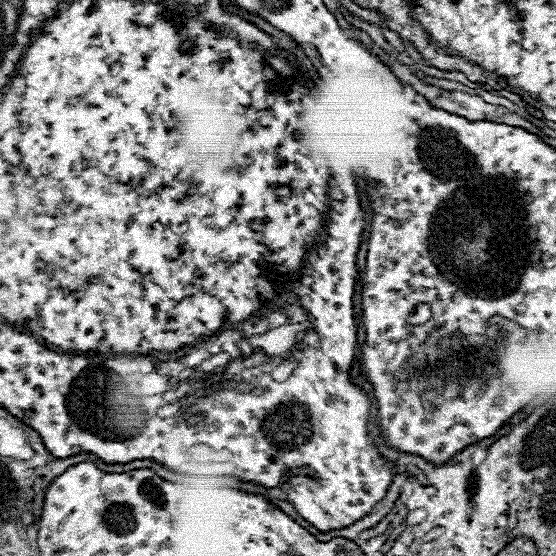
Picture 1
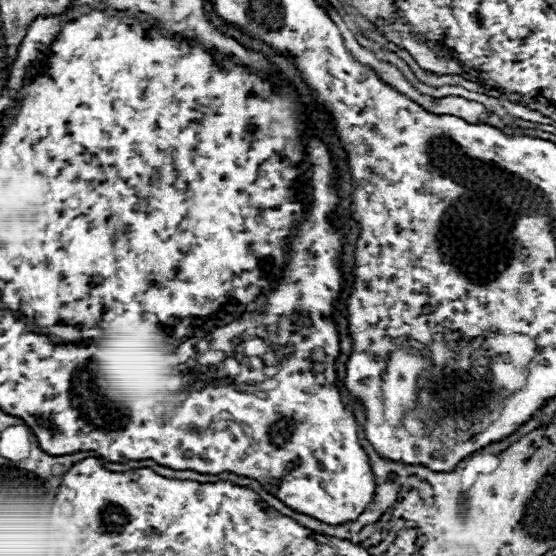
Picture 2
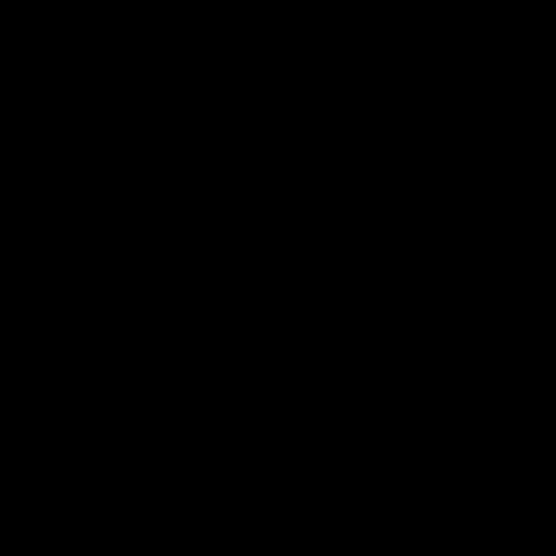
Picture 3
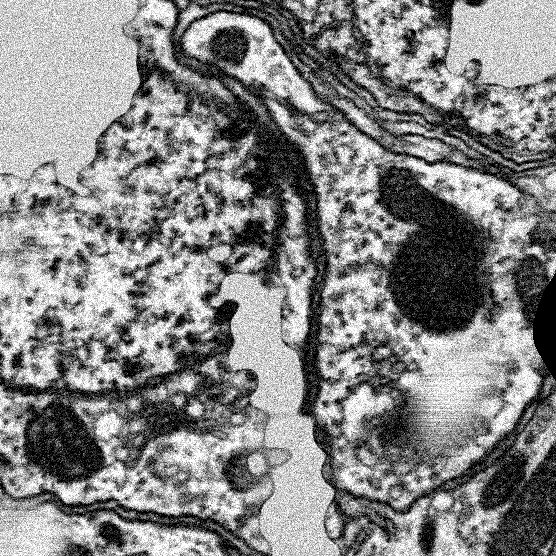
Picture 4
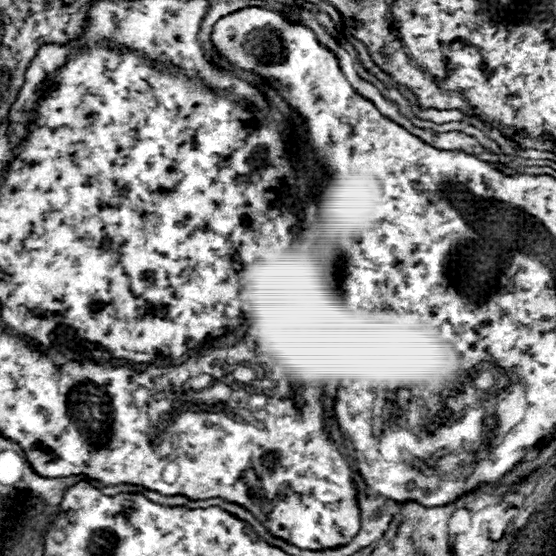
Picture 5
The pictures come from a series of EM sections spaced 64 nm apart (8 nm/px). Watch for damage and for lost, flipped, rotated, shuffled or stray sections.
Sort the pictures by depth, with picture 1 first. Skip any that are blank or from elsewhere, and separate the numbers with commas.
1, 4, 2, 5

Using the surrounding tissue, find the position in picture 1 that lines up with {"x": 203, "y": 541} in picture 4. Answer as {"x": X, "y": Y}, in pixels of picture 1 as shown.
{"x": 243, "y": 499}

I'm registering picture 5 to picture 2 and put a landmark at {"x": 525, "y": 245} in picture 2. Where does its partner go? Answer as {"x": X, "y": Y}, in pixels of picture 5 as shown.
{"x": 524, "y": 280}

